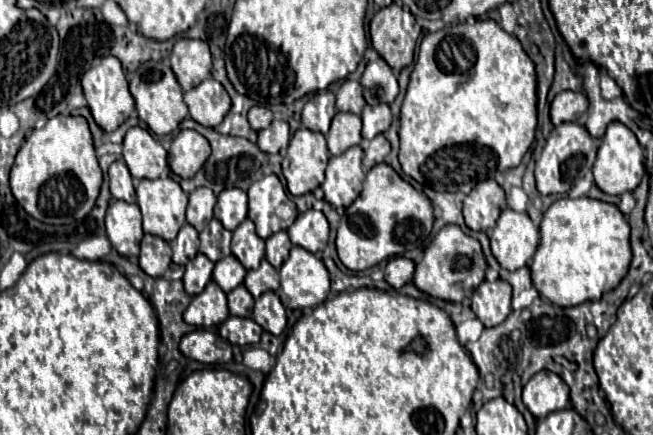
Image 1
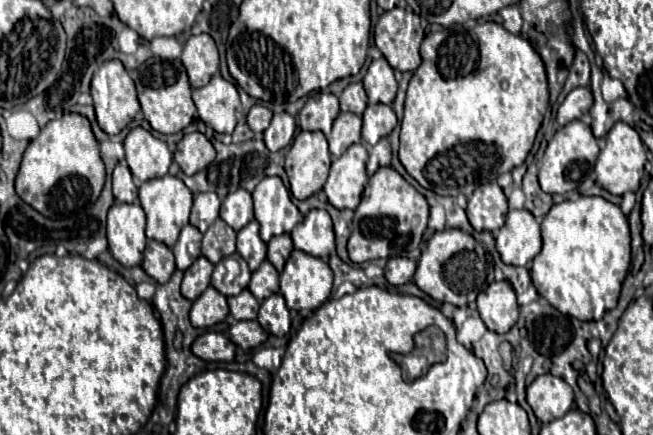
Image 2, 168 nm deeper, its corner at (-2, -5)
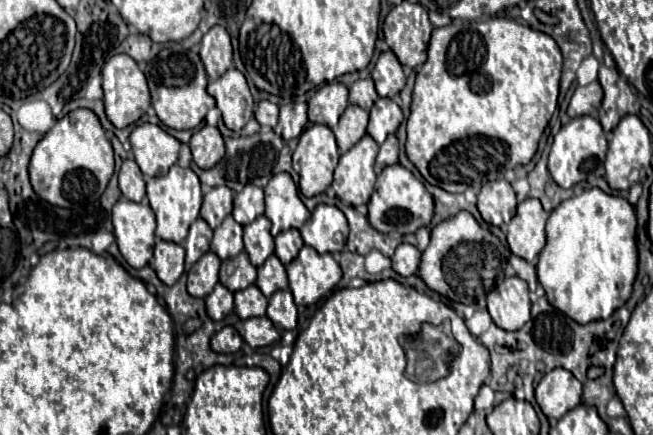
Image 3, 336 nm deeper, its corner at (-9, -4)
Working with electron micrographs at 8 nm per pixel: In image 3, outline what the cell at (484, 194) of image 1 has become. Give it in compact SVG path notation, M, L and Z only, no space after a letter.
M505 179L485 183L481 187L481 193L477 195L477 209L485 223L501 227L509 219L509 209L511 209L511 219L515 215L517 209L515 191Z

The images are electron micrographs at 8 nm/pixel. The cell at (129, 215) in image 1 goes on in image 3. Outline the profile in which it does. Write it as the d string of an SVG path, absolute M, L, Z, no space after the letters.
M119 199L113 207L113 227L123 259L135 269L149 265L155 245L155 215L149 203Z

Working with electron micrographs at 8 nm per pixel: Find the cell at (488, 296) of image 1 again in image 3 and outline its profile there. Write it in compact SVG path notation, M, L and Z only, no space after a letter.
M509 277L501 281L489 295L487 295L489 315L493 323L505 331L521 329L531 317L531 301L527 283L519 277Z

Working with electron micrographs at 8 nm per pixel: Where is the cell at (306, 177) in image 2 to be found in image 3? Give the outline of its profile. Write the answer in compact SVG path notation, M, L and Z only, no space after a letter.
M325 125L307 127L295 149L293 167L301 175L299 191L305 197L323 193L333 181L333 169L337 167L339 149L333 139L333 131Z

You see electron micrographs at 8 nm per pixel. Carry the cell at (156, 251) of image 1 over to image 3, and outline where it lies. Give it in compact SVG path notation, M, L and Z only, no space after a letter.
M163 239L155 241L155 257L151 261L151 267L165 285L173 285L183 275L185 271L183 259L185 259L185 251L181 245Z

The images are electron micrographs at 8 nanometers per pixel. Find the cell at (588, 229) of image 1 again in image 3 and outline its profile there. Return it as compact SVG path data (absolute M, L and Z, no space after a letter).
M587 189L577 197L563 201L547 219L547 245L539 255L537 277L549 303L575 319L577 323L591 323L611 317L613 311L625 305L631 295L637 275L637 217L635 209L623 197L607 195L601 189Z

